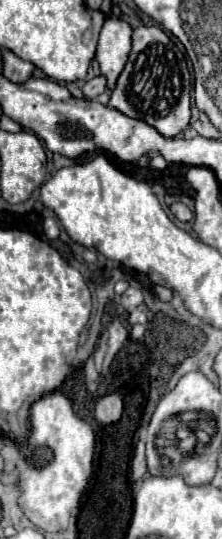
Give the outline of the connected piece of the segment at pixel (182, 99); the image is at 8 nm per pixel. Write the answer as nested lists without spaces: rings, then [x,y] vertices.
[[[137,27],[133,31],[133,49],[127,65],[115,83],[115,109],[127,117],[145,121],[151,127],[155,125],[163,137],[175,137],[187,127],[191,117],[189,91],[191,75],[183,51],[161,27]]]

